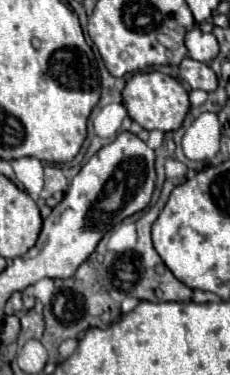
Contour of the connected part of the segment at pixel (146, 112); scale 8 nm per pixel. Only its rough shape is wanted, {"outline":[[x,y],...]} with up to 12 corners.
{"outline":[[156,70],[132,74],[122,100],[146,130],[178,130],[188,90]]}

